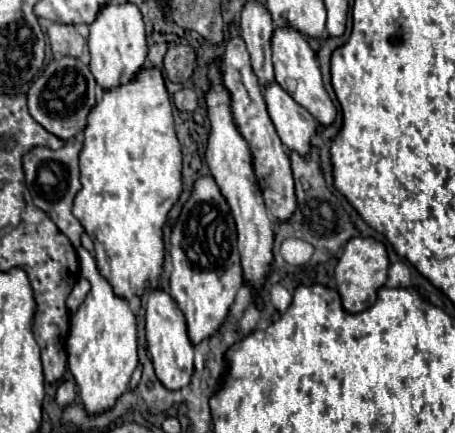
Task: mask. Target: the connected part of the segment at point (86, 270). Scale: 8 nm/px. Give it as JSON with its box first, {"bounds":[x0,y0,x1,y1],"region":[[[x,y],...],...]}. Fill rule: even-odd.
{"bounds":[68,247,138,415],"region":[[[84,247],[78,249],[80,273],[92,283],[88,299],[80,305],[76,315],[70,321],[68,335],[68,367],[78,385],[78,397],[88,415],[100,415],[110,411],[118,397],[128,391],[130,375],[138,367],[136,353],[136,319],[128,303],[112,293],[110,283],[98,273],[92,253]]]}

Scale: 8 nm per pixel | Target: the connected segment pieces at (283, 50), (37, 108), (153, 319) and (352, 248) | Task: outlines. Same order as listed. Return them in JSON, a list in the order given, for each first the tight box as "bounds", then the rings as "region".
[{"bounds":[272,29,336,127],"region":[[[278,29],[272,35],[272,61],[274,61],[274,73],[276,73],[276,83],[298,103],[302,105],[320,125],[330,127],[336,121],[336,107],[332,103],[332,99],[328,97],[324,83],[322,83],[322,75],[320,75],[320,67],[314,59],[314,53],[308,45],[308,41],[292,29]]]},{"bounds":[28,57,96,141],"region":[[[74,57],[54,59],[28,91],[28,109],[34,121],[38,121],[48,133],[62,141],[76,137],[88,125],[88,113],[96,105],[96,81],[88,65]]]},{"bounds":[146,289,194,391],"region":[[[156,289],[148,293],[146,301],[146,343],[148,353],[154,363],[156,377],[160,383],[170,389],[178,391],[190,383],[190,377],[194,373],[194,347],[186,333],[186,321],[180,309],[174,305],[172,297],[164,289]]]},{"bounds":[334,237,388,313],"region":[[[354,237],[346,243],[344,253],[334,269],[334,281],[336,281],[336,291],[342,299],[342,307],[348,313],[360,313],[364,309],[368,309],[370,305],[376,303],[378,297],[378,289],[382,289],[382,285],[386,285],[386,275],[388,275],[388,253],[384,249],[382,243],[378,243],[376,239],[368,237]]]}]

